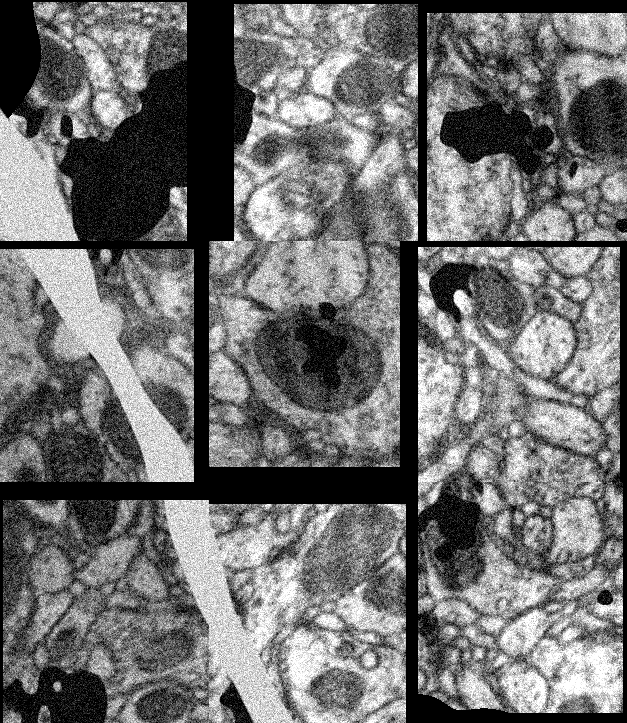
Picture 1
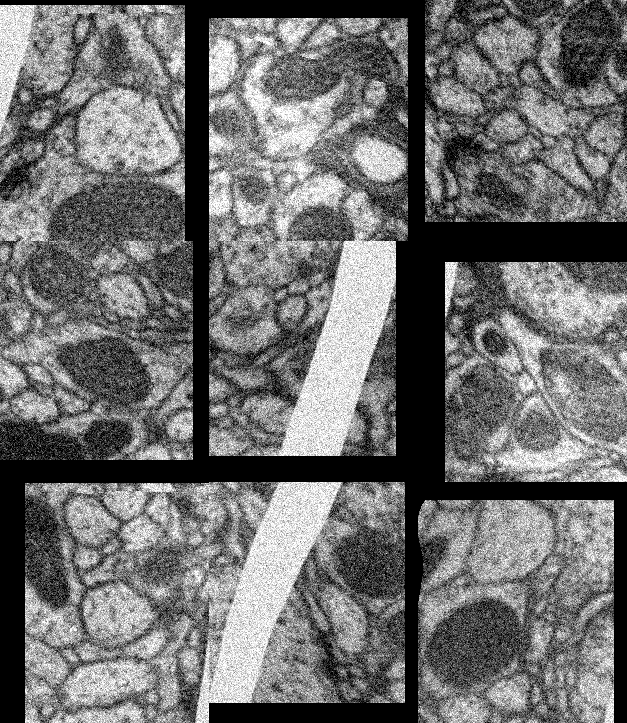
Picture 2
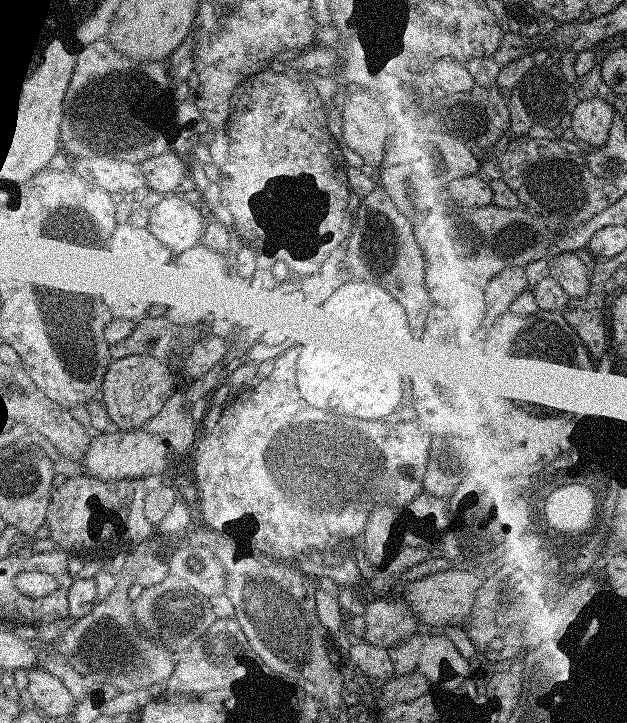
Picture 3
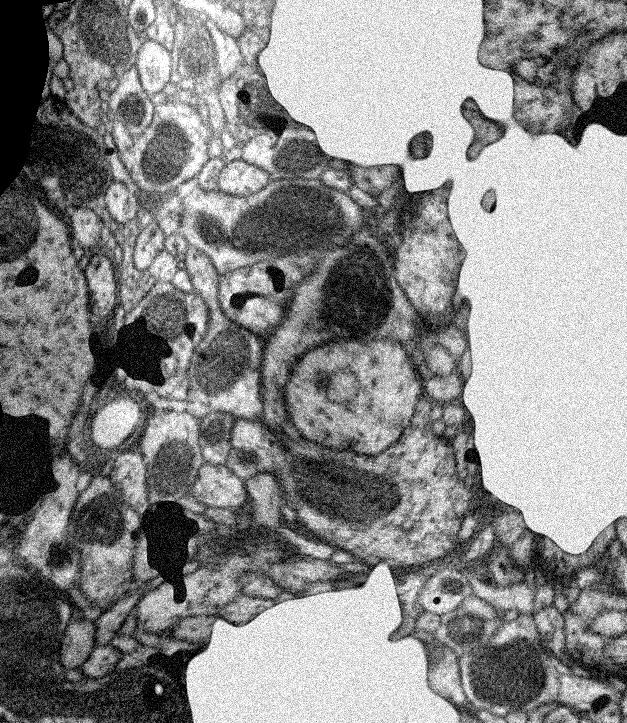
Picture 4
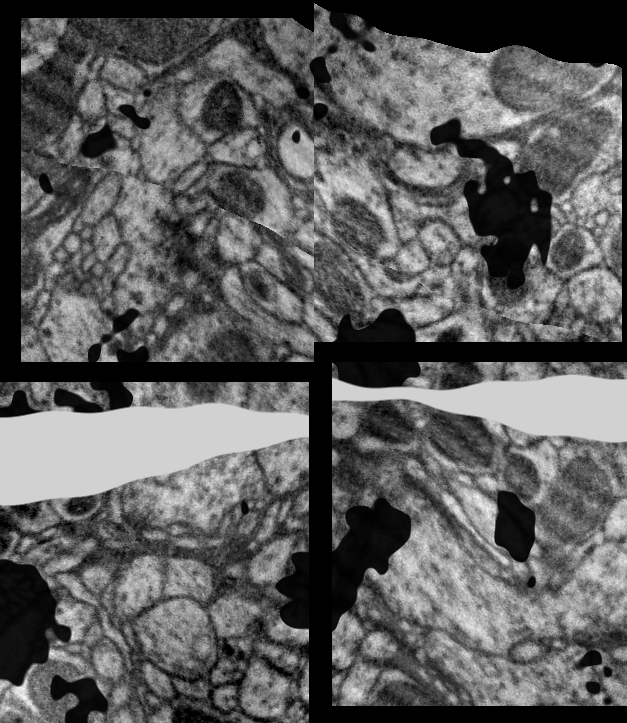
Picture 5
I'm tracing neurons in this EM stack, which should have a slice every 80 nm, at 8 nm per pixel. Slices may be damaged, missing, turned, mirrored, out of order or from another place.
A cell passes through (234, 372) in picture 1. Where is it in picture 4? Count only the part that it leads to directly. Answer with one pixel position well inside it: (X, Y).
(219, 488)

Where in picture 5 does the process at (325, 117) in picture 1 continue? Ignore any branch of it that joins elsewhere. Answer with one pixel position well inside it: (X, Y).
(525, 367)

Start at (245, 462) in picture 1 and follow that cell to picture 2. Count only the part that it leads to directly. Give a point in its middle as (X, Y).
(504, 46)

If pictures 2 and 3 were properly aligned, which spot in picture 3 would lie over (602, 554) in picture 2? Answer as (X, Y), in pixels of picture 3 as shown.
(252, 29)

